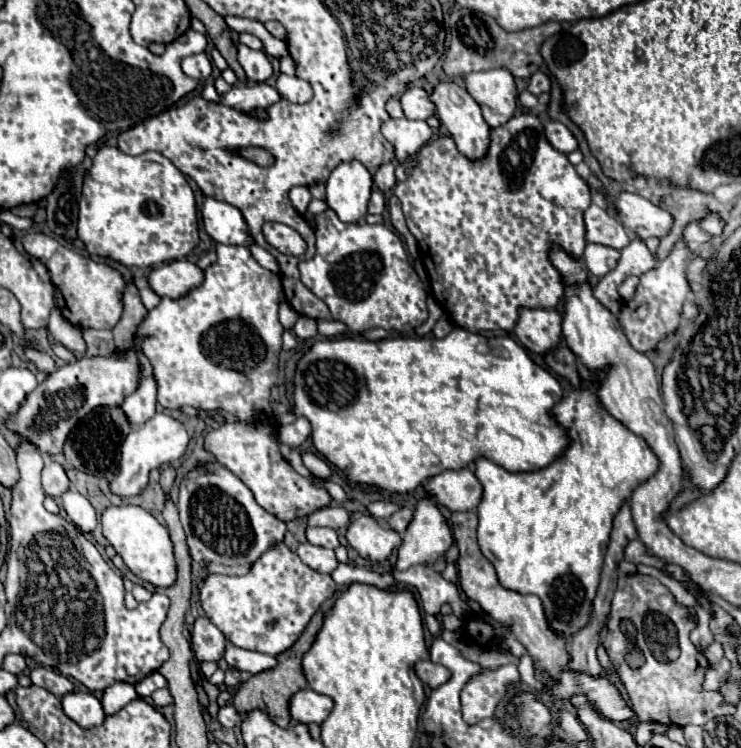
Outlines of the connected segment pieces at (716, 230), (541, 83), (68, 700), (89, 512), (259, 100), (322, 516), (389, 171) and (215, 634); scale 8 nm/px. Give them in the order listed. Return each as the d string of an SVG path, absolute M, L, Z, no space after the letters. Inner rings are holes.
M710 213L708 217L704 217L704 219L700 221L700 227L702 227L704 231L708 231L708 233L720 235L720 231L722 231L722 219L720 219L716 213Z
M534 73L534 75L530 77L526 89L528 89L532 95L540 95L540 93L544 93L544 91L550 89L550 81L548 81L548 77L546 77L544 73Z
M82 691L68 693L62 697L62 705L64 705L64 713L72 721L76 721L82 729L92 729L104 723L106 713L102 711L100 701L90 693L82 693Z
M68 491L62 495L62 505L70 517L70 521L82 531L82 533L94 533L98 525L98 517L94 513L94 507L90 501L80 495L78 491Z
M268 83L256 85L232 85L228 93L222 95L220 103L238 111L249 113L255 108L266 108L280 101L280 95Z
M330 505L314 511L308 515L308 527L330 527L330 529L342 529L350 521L350 515L340 505Z
M392 162L384 163L378 167L376 175L374 175L374 185L382 191L382 193L390 193L396 185L395 166Z
M198 617L192 625L192 649L198 661L218 661L222 657L226 639L222 631L212 625L208 617Z

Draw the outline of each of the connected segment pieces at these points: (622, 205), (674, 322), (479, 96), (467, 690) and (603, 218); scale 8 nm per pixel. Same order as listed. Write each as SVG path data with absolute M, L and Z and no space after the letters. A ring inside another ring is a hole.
M622 193L616 199L618 207L618 219L628 231L638 233L642 239L648 237L666 237L672 229L674 217L656 205L652 205L648 199L634 195L634 193Z
M678 243L668 259L660 261L654 269L650 269L648 273L644 273L640 277L636 297L632 301L624 303L624 307L620 311L620 323L624 327L624 333L630 341L630 345L636 351L640 351L640 353L652 351L662 337L666 337L668 333L672 333L678 327L682 303L684 303L686 295L690 293L690 285L686 279L688 265L690 265L690 251L682 243Z
M488 69L464 77L468 93L480 105L490 127L506 123L516 111L516 85L508 69Z
M506 665L498 671L484 669L480 675L472 677L462 689L464 721L474 725L486 717L492 717L498 703L510 691L520 691L520 685L522 677L516 665Z
M590 205L584 213L586 221L586 239L588 243L598 243L614 249L624 249L632 239L628 237L626 229L620 225L618 219L614 219L608 211L600 209L598 205Z

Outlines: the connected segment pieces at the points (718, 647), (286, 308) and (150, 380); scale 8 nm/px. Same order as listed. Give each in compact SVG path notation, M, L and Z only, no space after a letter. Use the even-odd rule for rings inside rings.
M714 641L710 644L704 651L704 656L709 661L710 665L713 665L719 662L724 658L724 650L722 645L719 642Z
M282 303L280 305L280 323L282 323L282 327L284 329L292 329L296 319L298 319L298 313L288 303Z
M146 377L138 389L128 395L122 403L122 411L132 427L144 425L156 413L156 381L154 377Z

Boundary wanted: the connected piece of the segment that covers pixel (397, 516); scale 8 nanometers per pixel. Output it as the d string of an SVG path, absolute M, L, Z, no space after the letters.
M402 507L402 509L398 509L398 511L396 511L396 513L394 513L394 515L388 519L388 525L390 525L394 531L404 533L404 531L406 531L406 527L410 525L412 517L414 517L414 513L412 513L410 509Z

